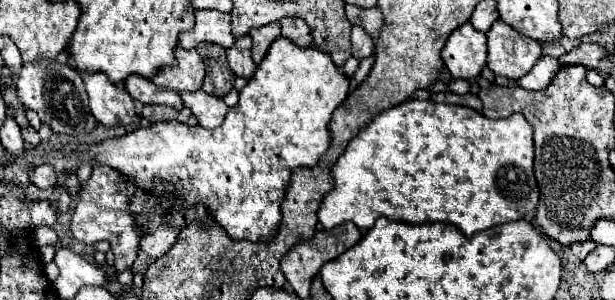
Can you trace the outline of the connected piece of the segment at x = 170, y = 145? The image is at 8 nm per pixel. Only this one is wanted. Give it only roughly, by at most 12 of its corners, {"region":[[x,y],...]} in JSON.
{"region":[[280,36],[220,128],[78,146],[160,206],[270,240],[348,78]]}

